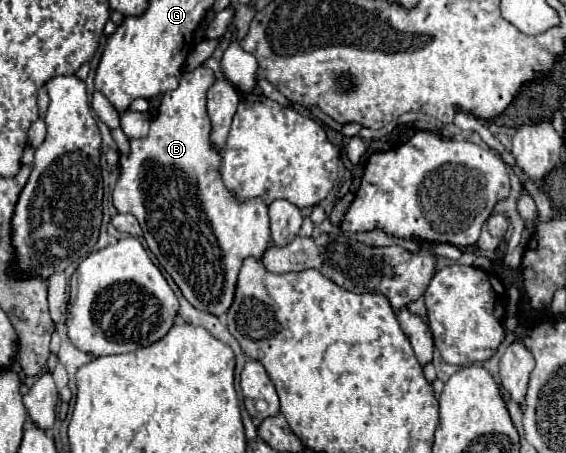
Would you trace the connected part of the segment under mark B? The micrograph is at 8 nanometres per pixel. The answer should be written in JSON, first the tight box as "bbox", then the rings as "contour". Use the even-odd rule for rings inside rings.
{"bbox":[114,66,270,316],"contour":[[[200,66],[192,72],[184,72],[178,88],[164,94],[158,116],[150,122],[148,136],[138,140],[130,138],[130,152],[120,156],[114,206],[118,212],[130,212],[138,218],[150,252],[178,284],[184,298],[198,310],[222,316],[234,300],[234,286],[242,260],[248,256],[262,258],[262,250],[266,250],[270,244],[270,222],[268,208],[262,198],[240,202],[222,182],[222,152],[210,140],[212,122],[208,120],[206,112],[206,92],[212,82],[214,72]]]}

